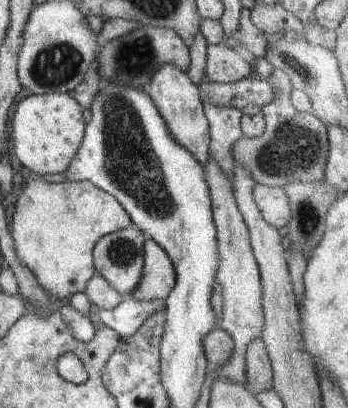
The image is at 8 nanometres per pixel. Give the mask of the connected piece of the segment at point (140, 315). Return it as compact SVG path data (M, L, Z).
M124 298L118 307L110 311L99 310L98 317L108 329L116 331L121 338L124 338L134 335L142 323L156 311L164 312L164 300L136 301Z

